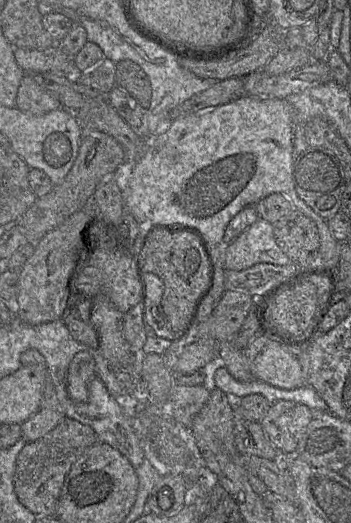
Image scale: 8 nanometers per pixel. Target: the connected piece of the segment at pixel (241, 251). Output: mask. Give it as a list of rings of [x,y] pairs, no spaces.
[[[260,218],[227,245],[225,269],[240,271],[258,263],[293,263],[276,243],[273,224]]]

